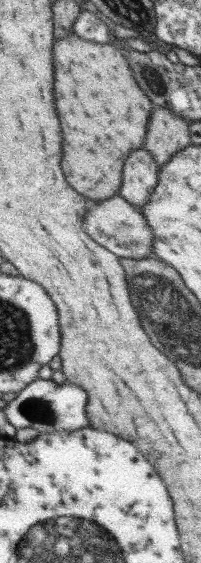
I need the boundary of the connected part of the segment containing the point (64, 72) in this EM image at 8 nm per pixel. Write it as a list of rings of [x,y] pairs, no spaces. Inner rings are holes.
[[[70,34],[64,40],[58,40],[54,46],[54,58],[58,60],[58,114],[62,116],[62,128],[66,132],[66,152],[64,152],[64,172],[72,188],[94,200],[112,198],[122,186],[124,162],[128,156],[142,148],[148,134],[150,116],[154,102],[144,94],[134,72],[124,56],[124,49],[108,43],[84,40],[78,34]],[[72,72],[74,72],[74,110],[72,110]]]

